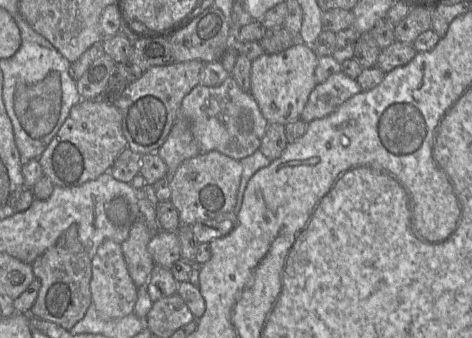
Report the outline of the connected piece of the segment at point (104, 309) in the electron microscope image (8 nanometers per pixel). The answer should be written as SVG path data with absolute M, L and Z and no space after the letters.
M105 240L91 260L91 302L99 317L113 320L134 313L138 288L134 284L123 256L121 245L113 240Z

